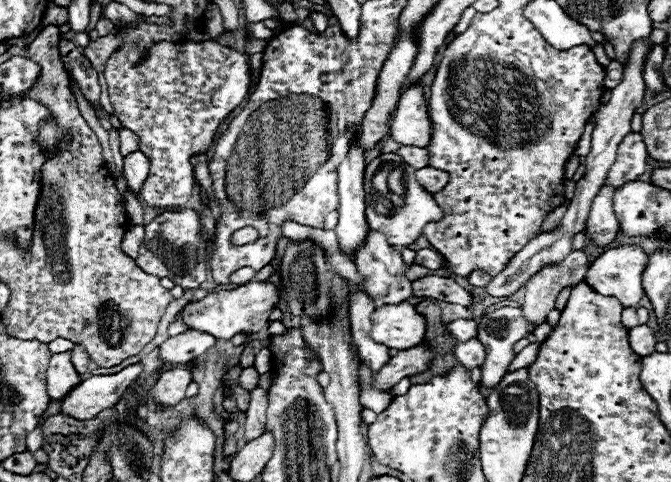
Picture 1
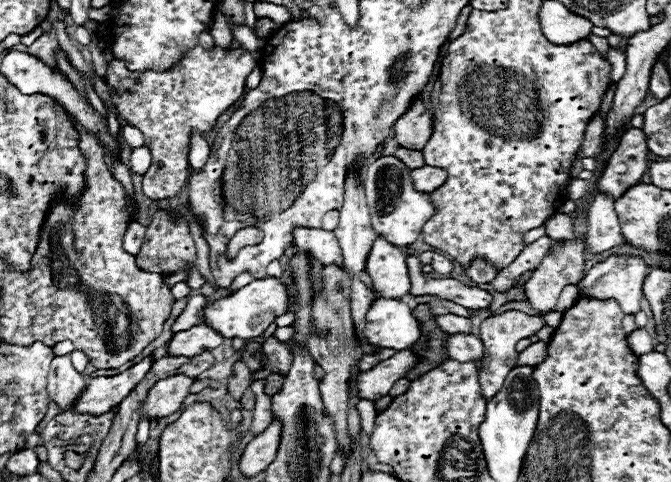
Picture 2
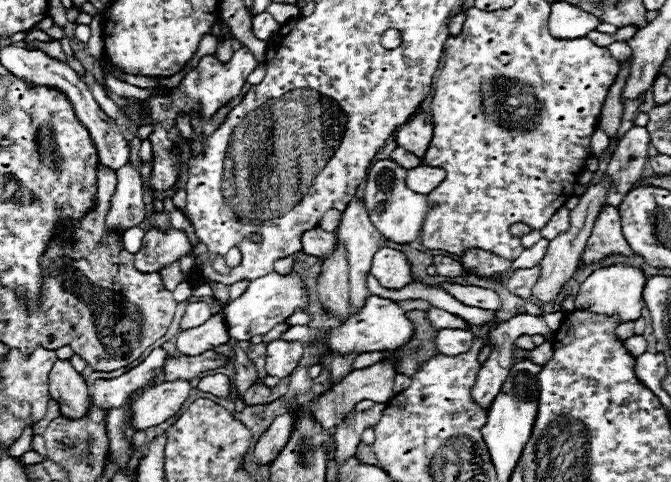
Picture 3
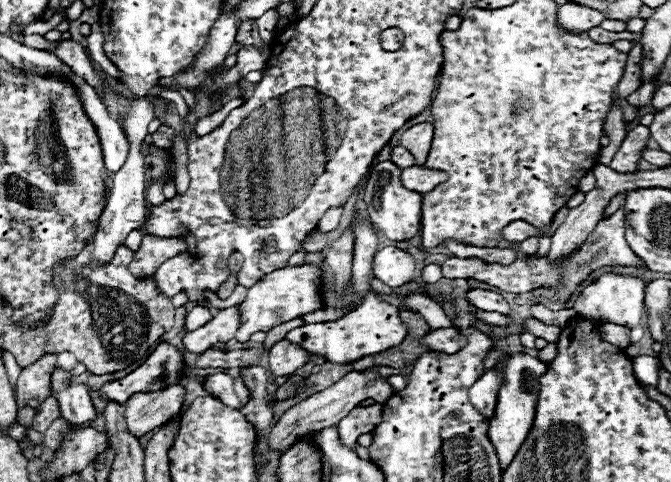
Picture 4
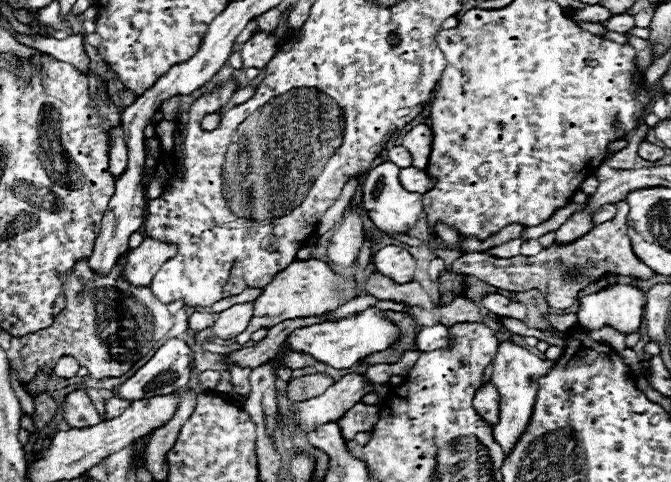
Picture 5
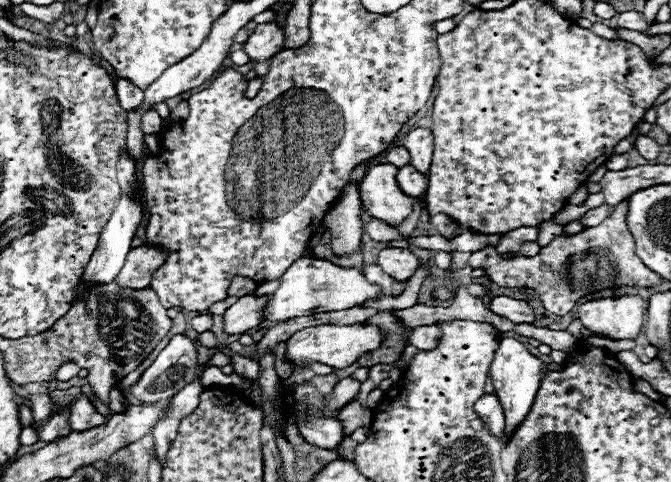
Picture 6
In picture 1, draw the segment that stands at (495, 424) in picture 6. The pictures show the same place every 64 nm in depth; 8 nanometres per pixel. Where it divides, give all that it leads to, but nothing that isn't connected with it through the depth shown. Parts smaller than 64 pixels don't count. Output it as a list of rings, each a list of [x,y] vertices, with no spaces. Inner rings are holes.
[[[504,306],[478,320],[478,340],[486,346],[480,384],[496,386],[504,378],[508,364],[516,356],[512,348],[524,336],[528,336],[528,326],[524,326],[520,308]]]

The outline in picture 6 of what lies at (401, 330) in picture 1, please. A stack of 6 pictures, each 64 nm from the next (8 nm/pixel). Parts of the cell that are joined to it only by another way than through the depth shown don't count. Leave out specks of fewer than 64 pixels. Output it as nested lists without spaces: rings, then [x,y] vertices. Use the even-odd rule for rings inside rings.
[[[372,322],[346,324],[346,326],[322,324],[322,326],[310,326],[310,328],[294,332],[292,338],[286,342],[286,350],[288,350],[288,358],[292,362],[302,362],[302,360],[306,360],[310,364],[320,362],[320,364],[328,364],[328,366],[340,370],[340,368],[352,366],[360,356],[380,348],[384,338],[386,338],[386,332]]]

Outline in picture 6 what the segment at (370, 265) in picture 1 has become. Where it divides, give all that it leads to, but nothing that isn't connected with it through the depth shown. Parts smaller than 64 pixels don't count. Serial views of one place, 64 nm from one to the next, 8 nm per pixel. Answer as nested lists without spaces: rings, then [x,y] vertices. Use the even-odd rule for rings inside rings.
[[[384,248],[378,252],[376,264],[394,280],[406,282],[414,276],[418,268],[418,258],[406,248]]]

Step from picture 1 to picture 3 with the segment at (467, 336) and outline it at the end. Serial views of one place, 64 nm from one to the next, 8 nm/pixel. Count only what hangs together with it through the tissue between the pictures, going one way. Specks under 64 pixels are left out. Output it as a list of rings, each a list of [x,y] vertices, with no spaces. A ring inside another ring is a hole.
[[[432,306],[432,308],[428,310],[428,318],[430,318],[430,322],[432,322],[432,326],[434,326],[436,330],[444,330],[444,328],[450,328],[450,330],[460,330],[460,328],[464,328],[464,330],[466,330],[466,326],[468,326],[462,318],[454,316],[454,314],[450,314],[450,312],[444,312],[444,310],[436,308],[436,306]]]

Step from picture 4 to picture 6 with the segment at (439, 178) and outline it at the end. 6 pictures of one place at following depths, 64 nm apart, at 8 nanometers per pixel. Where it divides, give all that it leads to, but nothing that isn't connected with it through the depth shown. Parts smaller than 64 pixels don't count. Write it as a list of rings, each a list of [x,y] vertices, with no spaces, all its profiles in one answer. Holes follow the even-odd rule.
[[[408,166],[408,168],[400,168],[398,176],[396,176],[400,190],[408,196],[422,196],[428,190],[428,176],[418,172],[416,168]]]

